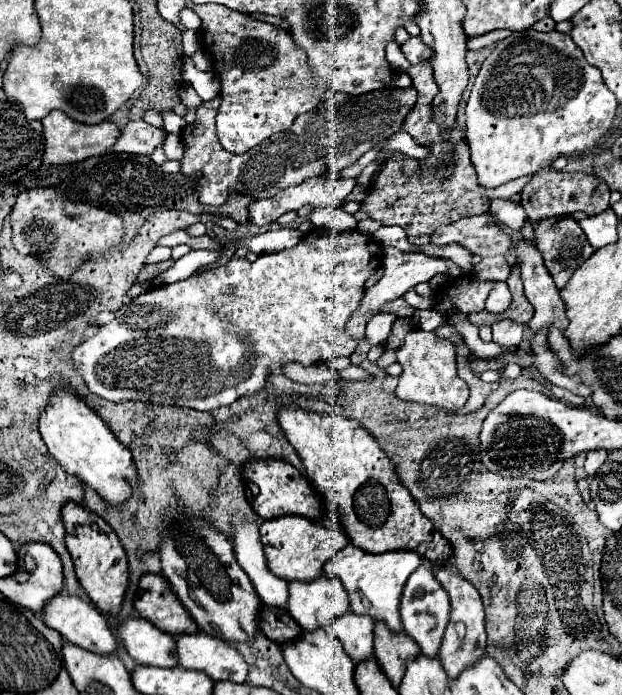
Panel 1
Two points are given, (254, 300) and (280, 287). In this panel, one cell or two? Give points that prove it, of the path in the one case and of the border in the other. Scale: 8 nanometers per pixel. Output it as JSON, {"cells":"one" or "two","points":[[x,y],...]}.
{"cells":"one","points":[[282,288]]}

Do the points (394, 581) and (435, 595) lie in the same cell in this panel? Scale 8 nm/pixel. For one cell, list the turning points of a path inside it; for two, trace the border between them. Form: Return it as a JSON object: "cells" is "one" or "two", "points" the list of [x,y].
{"cells":"two","points":[[403,632],[403,625],[399,612],[402,591],[404,590],[404,585],[406,584],[408,577],[410,577],[410,575],[424,561]]}

